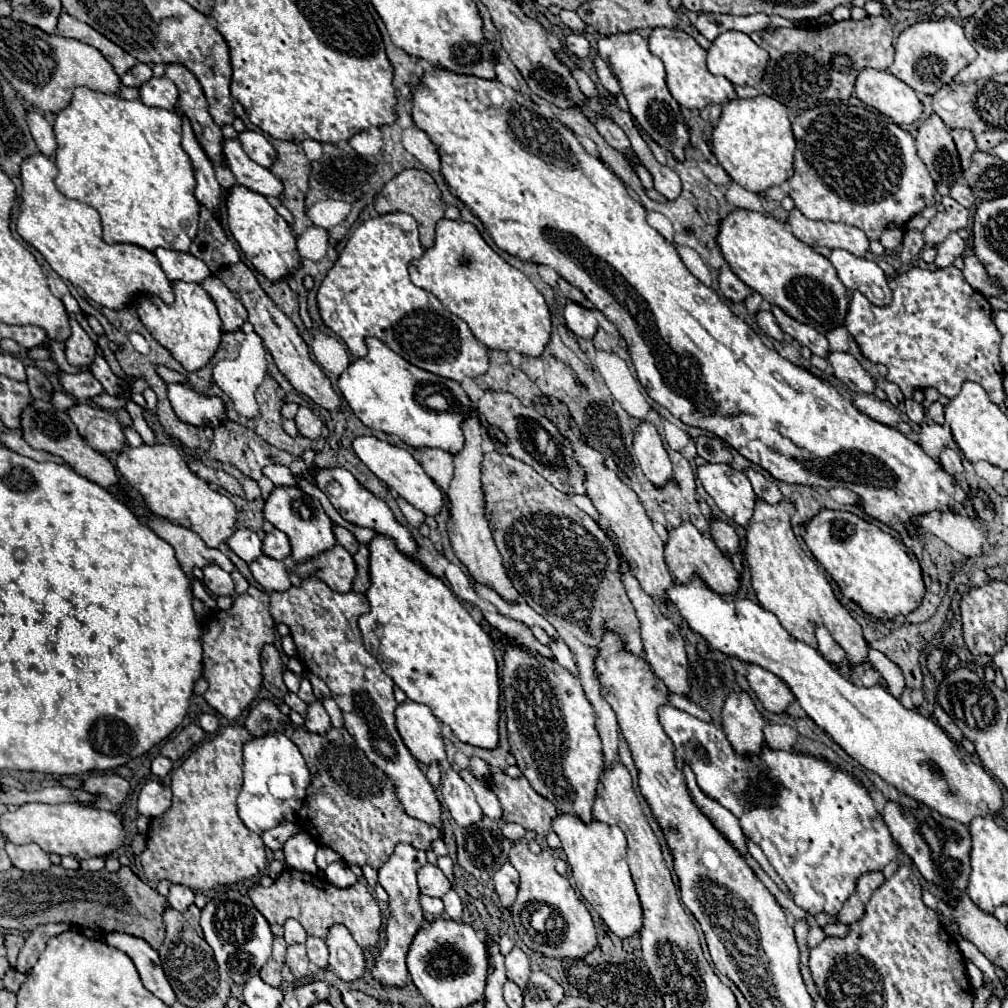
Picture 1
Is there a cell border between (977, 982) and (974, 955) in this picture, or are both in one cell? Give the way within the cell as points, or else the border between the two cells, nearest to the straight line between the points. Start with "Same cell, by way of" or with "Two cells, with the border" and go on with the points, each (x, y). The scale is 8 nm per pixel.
Two cells, with the border (965, 961), (973, 962), (976, 966), (978, 966), (978, 968), (982, 971), (985, 983)

